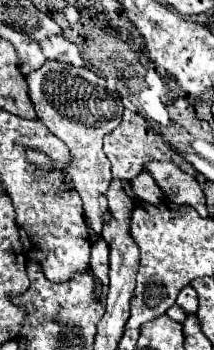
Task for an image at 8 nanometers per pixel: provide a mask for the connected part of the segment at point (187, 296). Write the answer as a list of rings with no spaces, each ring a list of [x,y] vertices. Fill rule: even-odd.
[[[192,286],[182,288],[176,304],[178,304],[186,314],[194,314],[194,312],[198,310],[198,294],[196,294],[196,290],[192,290]]]

